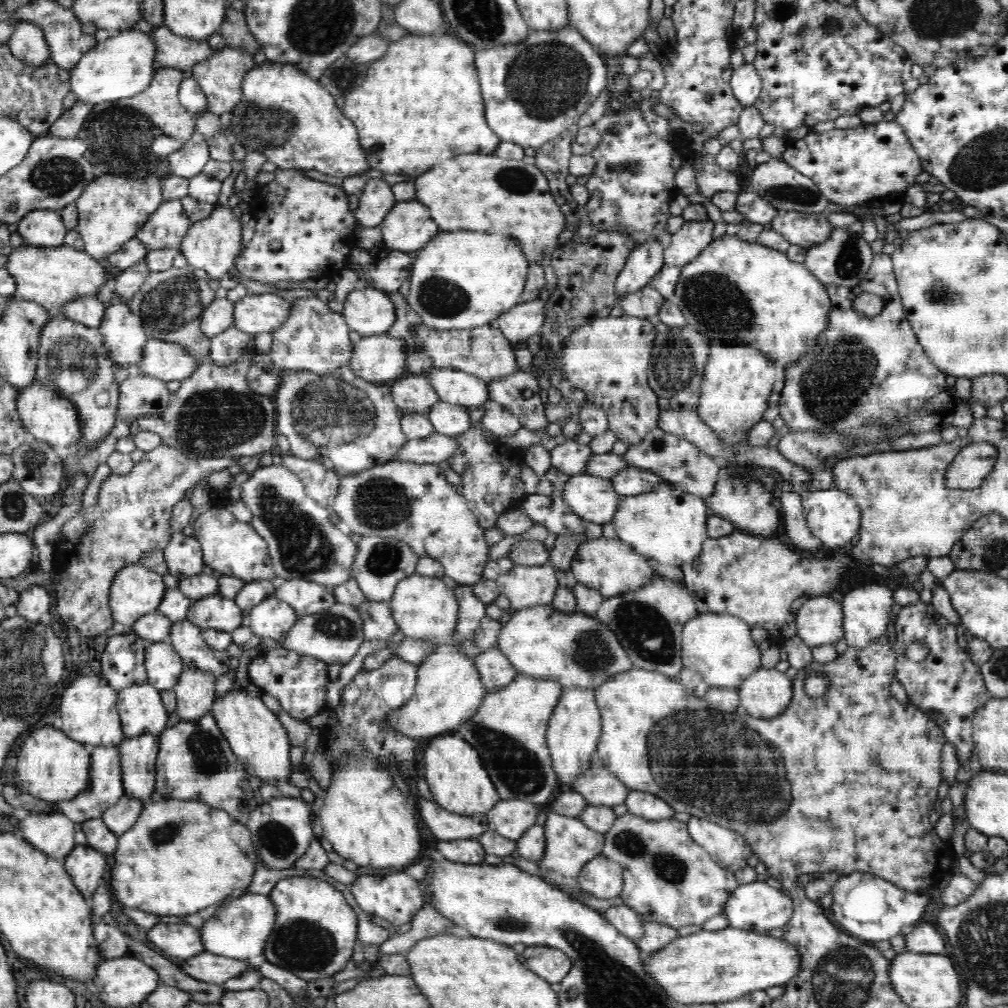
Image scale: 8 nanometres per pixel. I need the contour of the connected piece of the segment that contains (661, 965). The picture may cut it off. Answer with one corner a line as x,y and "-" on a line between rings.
727,927
692,933
674,940
662,951
645,955
644,965
657,983
680,1004
725,1003
750,992
789,983
800,970
796,946
766,932

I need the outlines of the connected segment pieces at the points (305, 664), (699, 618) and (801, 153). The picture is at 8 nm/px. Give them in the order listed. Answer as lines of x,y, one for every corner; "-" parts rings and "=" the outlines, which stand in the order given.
280,645
269,651
263,650
248,666
250,683
256,685
263,693
278,698
281,710
288,712
296,720
307,718
326,710
326,691
330,680
328,663
323,660
288,650
=
698,613
690,619
682,630
682,662
686,668
701,674
705,684
710,687
741,687
752,672
760,670
762,651
750,635
747,622
730,614
=
884,119
876,123
862,122
851,129
834,128
820,133
810,130
802,139
788,140
782,159
811,178
828,201
844,207
859,207
878,201
880,196
883,200
888,200
886,194
906,192
910,184
916,184
916,176
925,171
921,157
902,125
895,120

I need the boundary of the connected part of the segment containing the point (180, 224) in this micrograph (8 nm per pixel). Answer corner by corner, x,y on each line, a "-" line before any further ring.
178,199
162,201
158,210
150,215
145,226
134,237
142,241
149,250
179,249
182,238
186,236
192,224

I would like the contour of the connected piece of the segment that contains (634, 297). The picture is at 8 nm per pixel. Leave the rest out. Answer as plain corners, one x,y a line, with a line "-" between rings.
646,286
640,291
618,298
618,304
624,310
624,315
636,316
639,319
660,314
660,308
666,302
668,300
652,286

